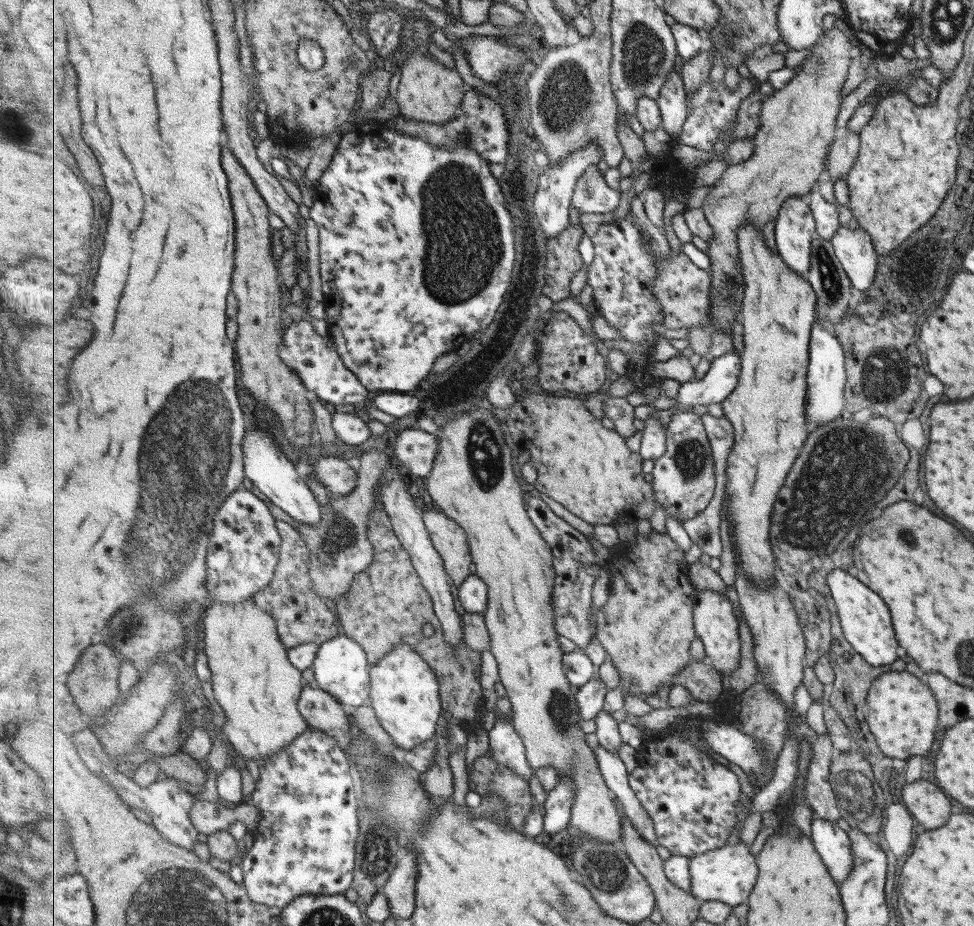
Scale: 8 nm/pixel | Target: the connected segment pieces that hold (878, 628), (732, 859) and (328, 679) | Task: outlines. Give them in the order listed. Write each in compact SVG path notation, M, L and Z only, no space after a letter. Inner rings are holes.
M832 568L827 573L826 585L838 606L839 622L845 640L853 647L853 651L871 666L885 666L895 662L897 658L897 642L889 622L889 610L881 602L881 598L863 586L859 580L849 576L847 571Z
M743 843L724 846L719 850L710 850L690 859L690 890L701 902L719 901L729 906L747 903L758 882L758 858L751 855L751 850Z
M343 634L320 644L312 670L317 685L321 689L329 692L344 706L353 709L355 706L372 706L371 698L369 698L369 690L371 690L369 670L371 668L363 647L355 639Z

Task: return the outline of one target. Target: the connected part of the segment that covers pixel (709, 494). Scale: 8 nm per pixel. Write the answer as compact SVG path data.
M693 412L673 414L665 434L667 450L659 462L654 462L652 485L657 503L667 509L668 518L675 515L685 522L697 518L697 515L717 501L715 457L703 419Z

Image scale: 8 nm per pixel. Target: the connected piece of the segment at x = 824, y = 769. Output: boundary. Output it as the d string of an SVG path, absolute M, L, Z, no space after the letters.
M823 733L810 744L812 757L807 772L806 796L814 816L836 822L840 816L833 791L828 784L829 765L836 753L830 738Z

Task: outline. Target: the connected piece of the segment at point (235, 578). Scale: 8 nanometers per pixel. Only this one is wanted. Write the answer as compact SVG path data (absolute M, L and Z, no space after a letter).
M240 488L222 504L214 519L214 534L208 551L209 600L222 603L247 601L275 576L282 557L282 536L267 502L247 488Z

